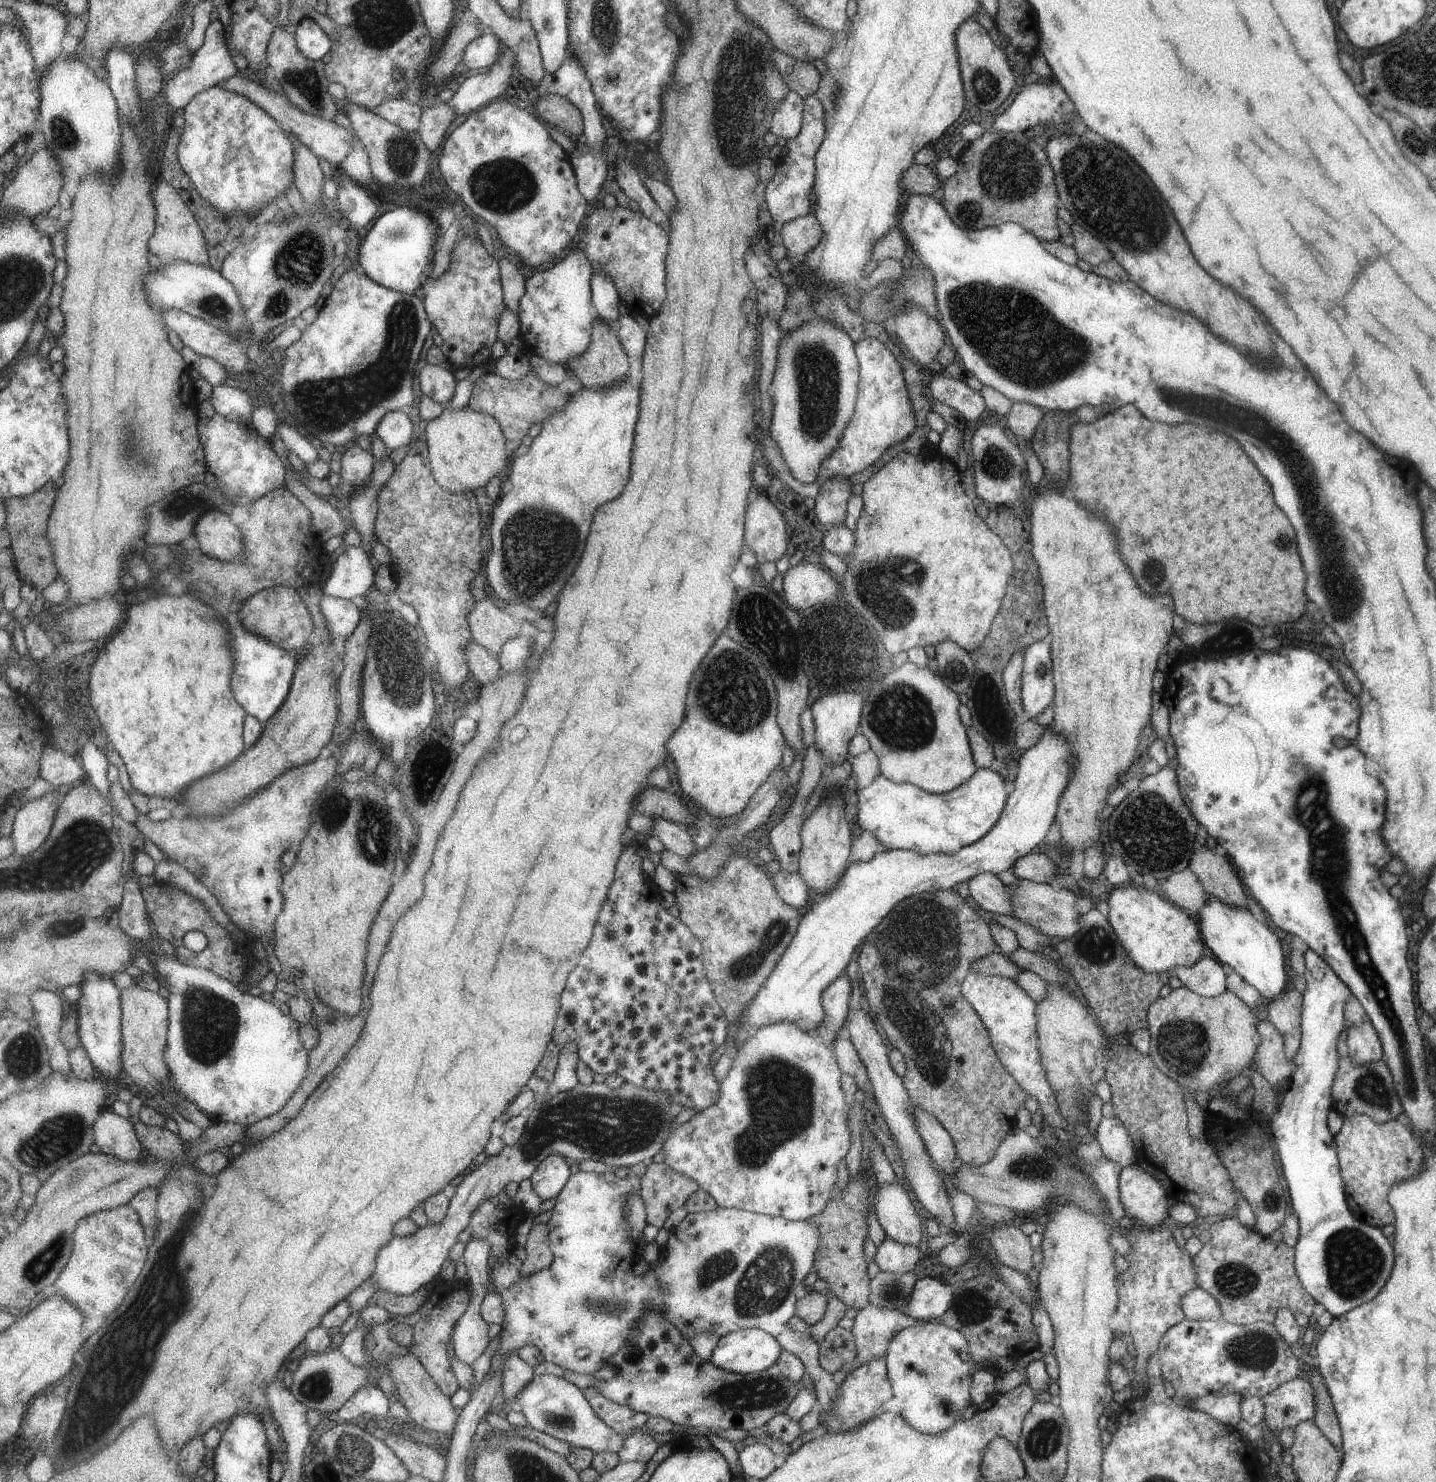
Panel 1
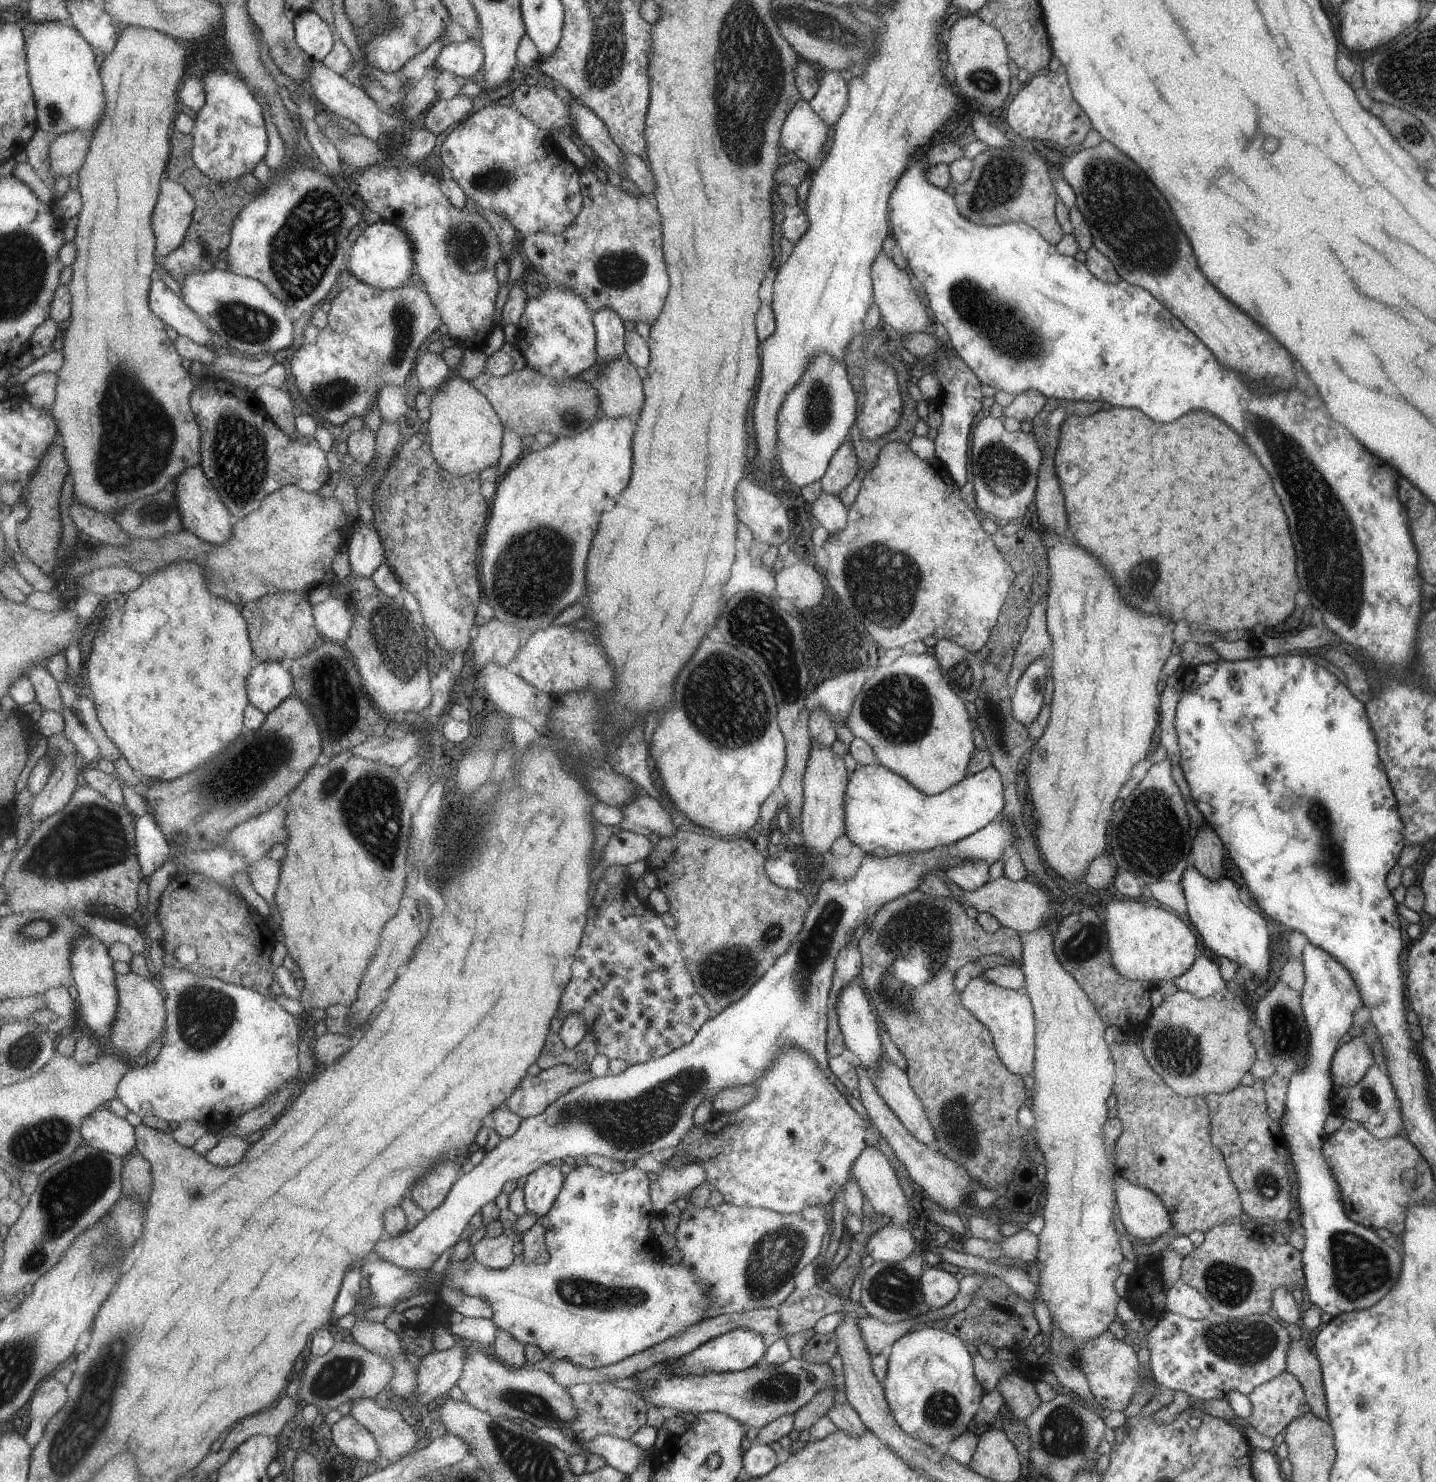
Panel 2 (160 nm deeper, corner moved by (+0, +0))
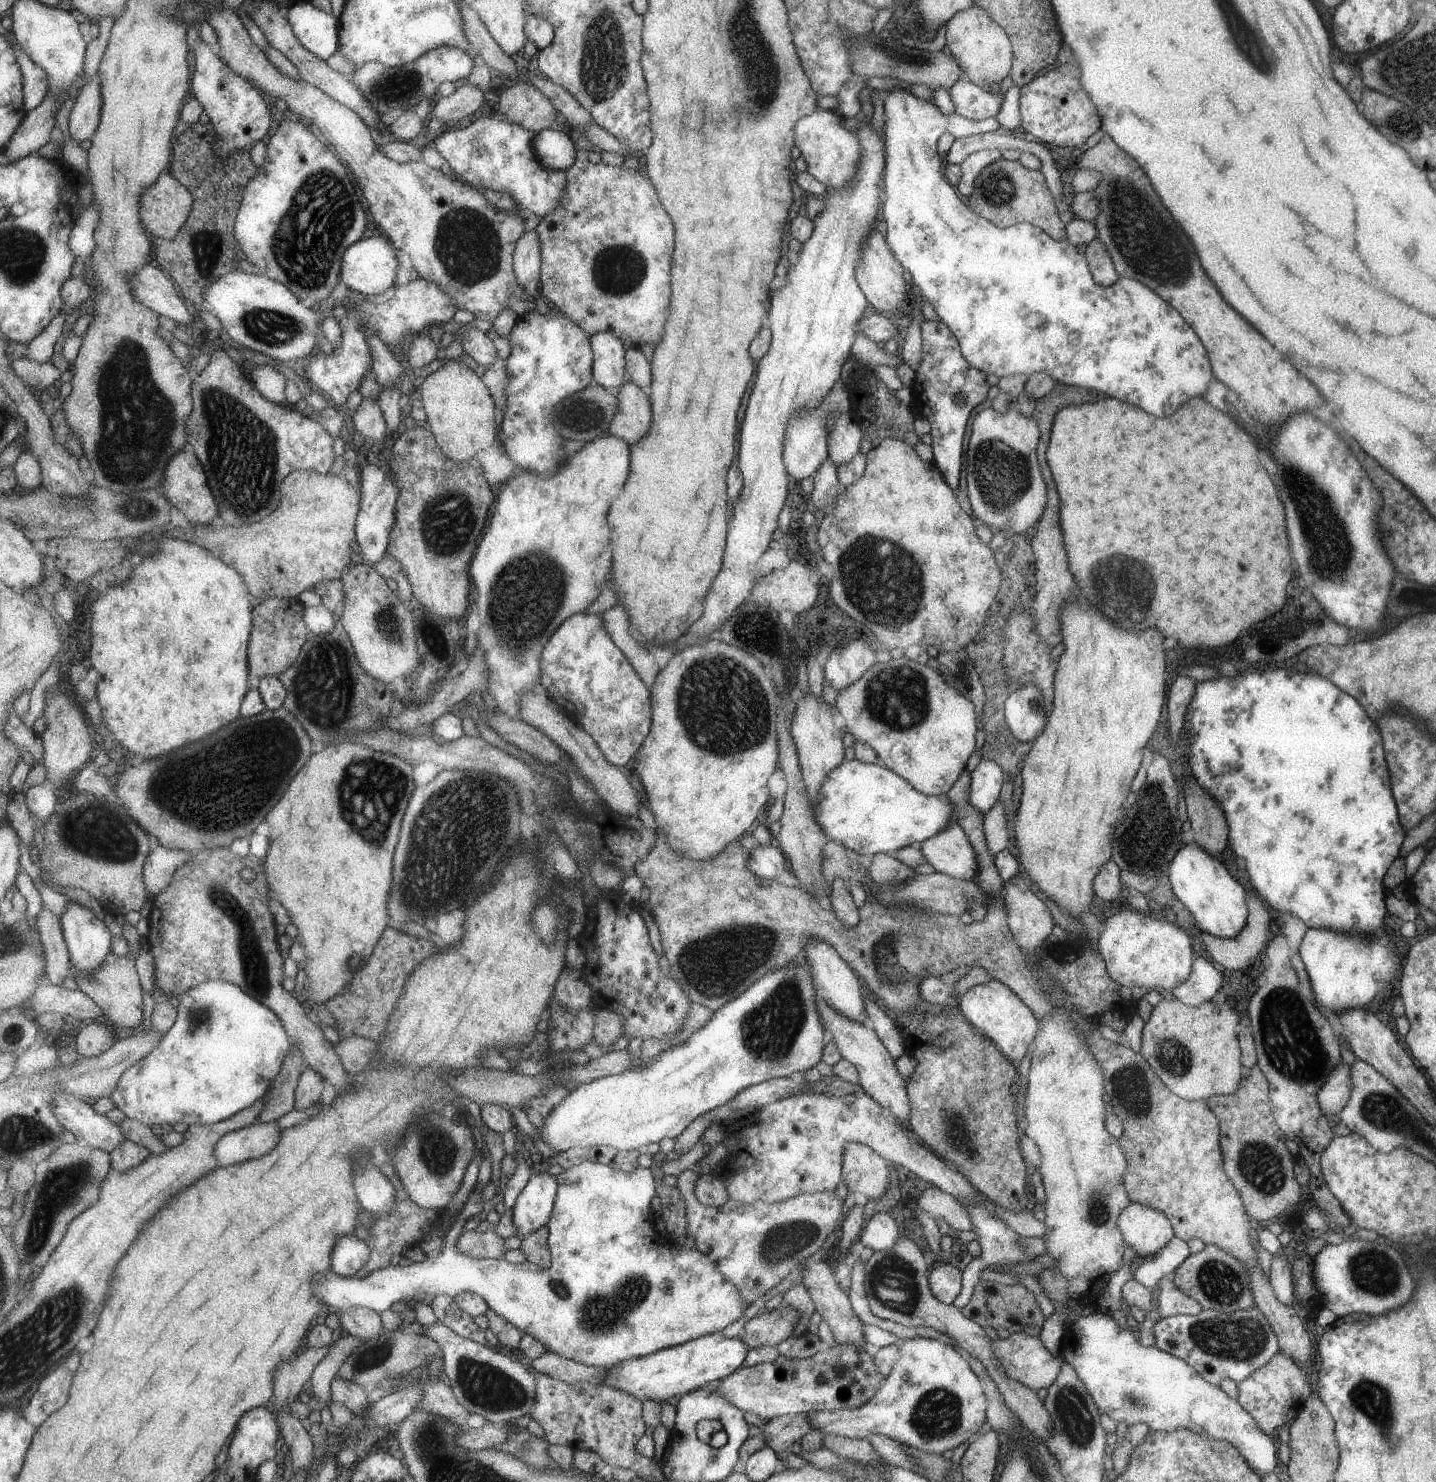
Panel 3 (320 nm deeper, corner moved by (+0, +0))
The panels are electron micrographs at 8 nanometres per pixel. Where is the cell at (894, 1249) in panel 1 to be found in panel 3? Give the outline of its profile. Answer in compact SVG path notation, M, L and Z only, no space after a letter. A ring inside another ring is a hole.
M879 1211L872 1214L865 1223L857 1239L856 1248L867 1246L873 1251L887 1250L895 1244L898 1236L895 1222L887 1212Z

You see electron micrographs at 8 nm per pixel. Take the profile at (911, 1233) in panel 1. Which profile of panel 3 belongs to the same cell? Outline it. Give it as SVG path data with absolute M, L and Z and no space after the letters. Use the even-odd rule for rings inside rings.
M860 1142L844 1144L840 1180L850 1192L861 1192L868 1198L883 1194L888 1180L888 1164L874 1150Z

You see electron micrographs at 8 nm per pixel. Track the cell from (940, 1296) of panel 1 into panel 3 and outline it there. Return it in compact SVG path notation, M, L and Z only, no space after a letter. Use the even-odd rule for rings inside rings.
M942 1262L935 1263L927 1275L932 1295L943 1304L951 1305L953 1299L960 1294L963 1283L963 1272L959 1266L953 1267Z

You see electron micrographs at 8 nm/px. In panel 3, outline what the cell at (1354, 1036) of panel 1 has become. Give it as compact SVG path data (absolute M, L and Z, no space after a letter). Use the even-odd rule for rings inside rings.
M1340 1063L1330 1073L1328 1080L1316 1096L1317 1104L1320 1105L1325 1118L1332 1122L1337 1120L1337 1115L1348 1102L1350 1092L1350 1067Z

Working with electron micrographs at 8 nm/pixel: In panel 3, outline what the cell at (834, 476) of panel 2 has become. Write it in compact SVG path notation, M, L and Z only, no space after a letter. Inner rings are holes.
M829 413L824 418L824 425L828 432L827 456L837 468L838 464L854 457L863 434L848 413Z

